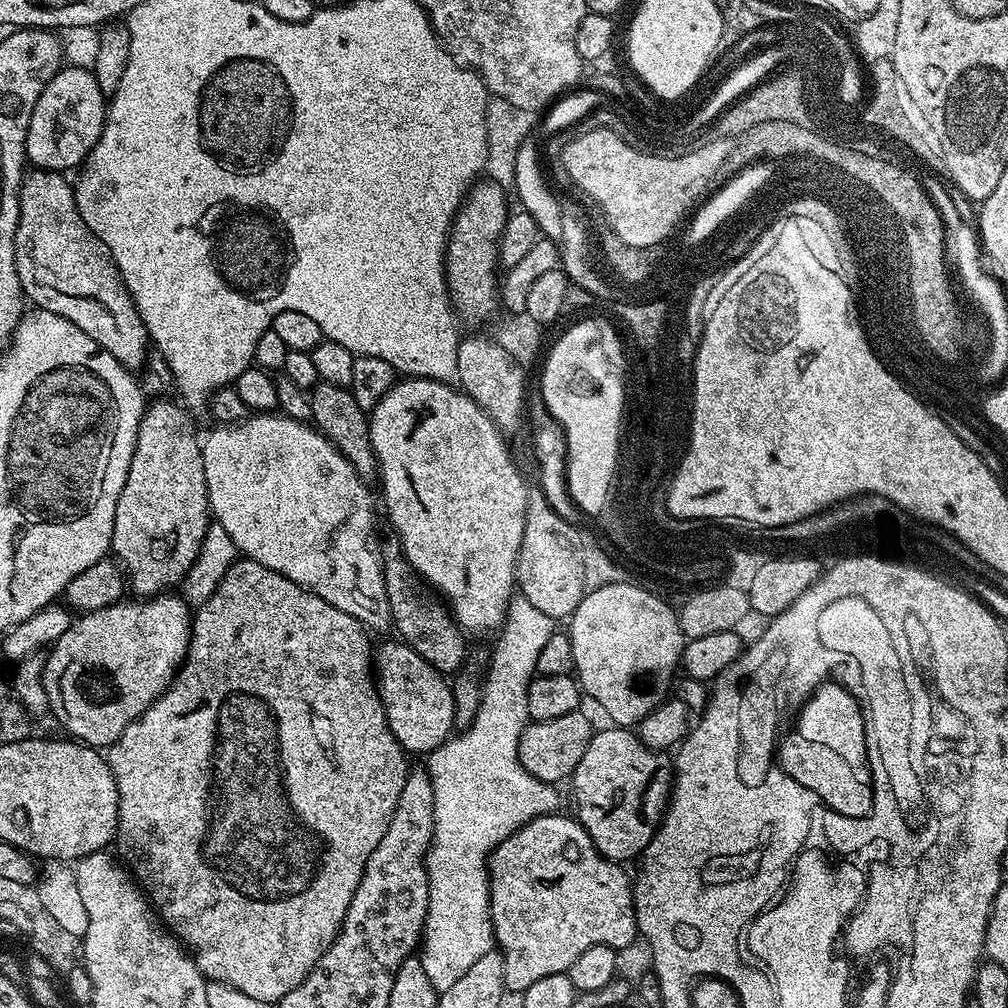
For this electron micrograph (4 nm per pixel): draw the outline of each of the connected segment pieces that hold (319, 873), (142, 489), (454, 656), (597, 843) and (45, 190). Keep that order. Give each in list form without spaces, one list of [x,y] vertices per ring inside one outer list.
[[[238,558],[232,563],[230,570],[226,570],[226,578],[222,578],[222,582],[218,582],[218,590],[214,590],[214,594],[210,594],[210,598],[205,604],[201,604],[195,609],[190,620],[187,653],[168,689],[138,719],[130,722],[130,726],[126,726],[126,730],[122,730],[120,737],[106,749],[106,759],[118,786],[118,822],[116,823],[114,848],[117,848],[115,851],[118,853],[119,859],[130,869],[131,875],[143,889],[144,895],[158,913],[161,921],[171,929],[181,945],[186,946],[200,973],[209,981],[217,980],[226,986],[234,986],[234,990],[242,990],[242,994],[247,994],[250,998],[258,998],[258,1002],[270,1002],[273,1006],[279,1005],[280,1000],[286,998],[286,994],[290,994],[290,990],[294,990],[294,986],[298,986],[305,980],[310,974],[310,970],[322,958],[322,954],[326,954],[326,950],[335,942],[336,935],[340,933],[340,927],[346,918],[346,910],[350,910],[354,890],[358,890],[358,882],[362,882],[364,877],[366,862],[370,858],[370,854],[374,854],[378,842],[382,842],[382,834],[386,834],[386,830],[390,826],[394,806],[398,806],[398,794],[402,794],[402,786],[406,786],[406,778],[410,771],[409,757],[394,738],[388,725],[384,703],[380,701],[380,690],[374,679],[374,644],[368,641],[367,635],[369,636],[369,633],[363,624],[350,618],[350,614],[330,606],[330,602],[318,598],[318,594],[314,594],[310,589],[290,582],[290,578],[286,578],[258,562]]]
[[[153,399],[144,417],[141,420],[139,417],[136,449],[130,458],[126,486],[122,486],[122,494],[118,494],[118,506],[114,506],[114,534],[110,552],[123,569],[127,587],[131,591],[133,588],[136,591],[133,593],[140,598],[167,593],[175,589],[172,587],[179,580],[181,583],[187,577],[190,566],[194,566],[198,558],[202,538],[210,523],[202,440],[199,435],[196,437],[193,413],[183,403],[168,399]]]
[[[388,534],[384,541],[381,539],[378,544],[378,555],[380,563],[384,565],[386,598],[390,602],[395,635],[403,643],[409,644],[419,656],[426,658],[426,662],[430,662],[430,666],[434,666],[439,672],[445,674],[460,672],[466,664],[464,662],[466,636],[458,627],[447,603],[441,602],[435,595],[424,596],[422,581],[404,556],[399,536]]]
[[[607,726],[593,731],[582,760],[570,777],[572,800],[576,803],[575,819],[590,834],[594,846],[607,860],[635,861],[648,848],[648,843],[656,837],[656,829],[664,818],[670,803],[674,783],[674,764],[663,751],[647,748],[639,735],[628,726]]]
[[[32,170],[24,177],[21,186],[21,217],[18,220],[16,262],[21,289],[29,301],[32,300],[37,309],[52,311],[62,318],[69,319],[82,334],[86,334],[104,351],[117,359],[124,368],[140,370],[147,365],[150,351],[148,331],[144,320],[132,301],[132,295],[120,277],[118,266],[106,250],[106,242],[82,222],[82,214],[78,214],[76,193],[67,175],[47,170]]]

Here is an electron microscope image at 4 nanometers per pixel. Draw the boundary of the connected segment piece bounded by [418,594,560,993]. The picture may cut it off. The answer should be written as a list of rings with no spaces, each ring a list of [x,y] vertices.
[[[521,594],[513,595],[512,601],[508,604],[504,627],[499,629],[498,635],[495,637],[495,639],[497,638],[496,649],[493,650],[492,661],[488,664],[488,677],[483,677],[482,680],[483,700],[478,706],[477,717],[474,718],[473,724],[468,729],[445,740],[444,743],[440,744],[434,751],[427,753],[426,756],[426,760],[428,760],[426,771],[430,782],[434,786],[434,834],[432,835],[432,847],[429,848],[426,857],[428,865],[428,917],[424,919],[424,935],[418,945],[418,955],[422,962],[422,968],[426,970],[426,976],[430,978],[430,986],[434,986],[437,993],[450,990],[450,986],[454,986],[454,982],[458,982],[458,978],[462,978],[462,974],[466,974],[466,970],[470,970],[470,966],[474,966],[474,962],[478,962],[478,958],[482,958],[482,954],[493,951],[492,911],[490,910],[490,890],[488,889],[492,852],[507,836],[514,834],[526,822],[530,822],[539,816],[555,813],[559,809],[556,808],[560,804],[560,796],[555,792],[557,789],[551,783],[540,781],[534,774],[528,773],[519,758],[520,736],[530,724],[526,698],[533,679],[537,675],[538,654],[542,654],[542,646],[546,646],[546,638],[550,638],[553,631],[554,620],[552,618],[542,614],[541,610],[532,606]]]

